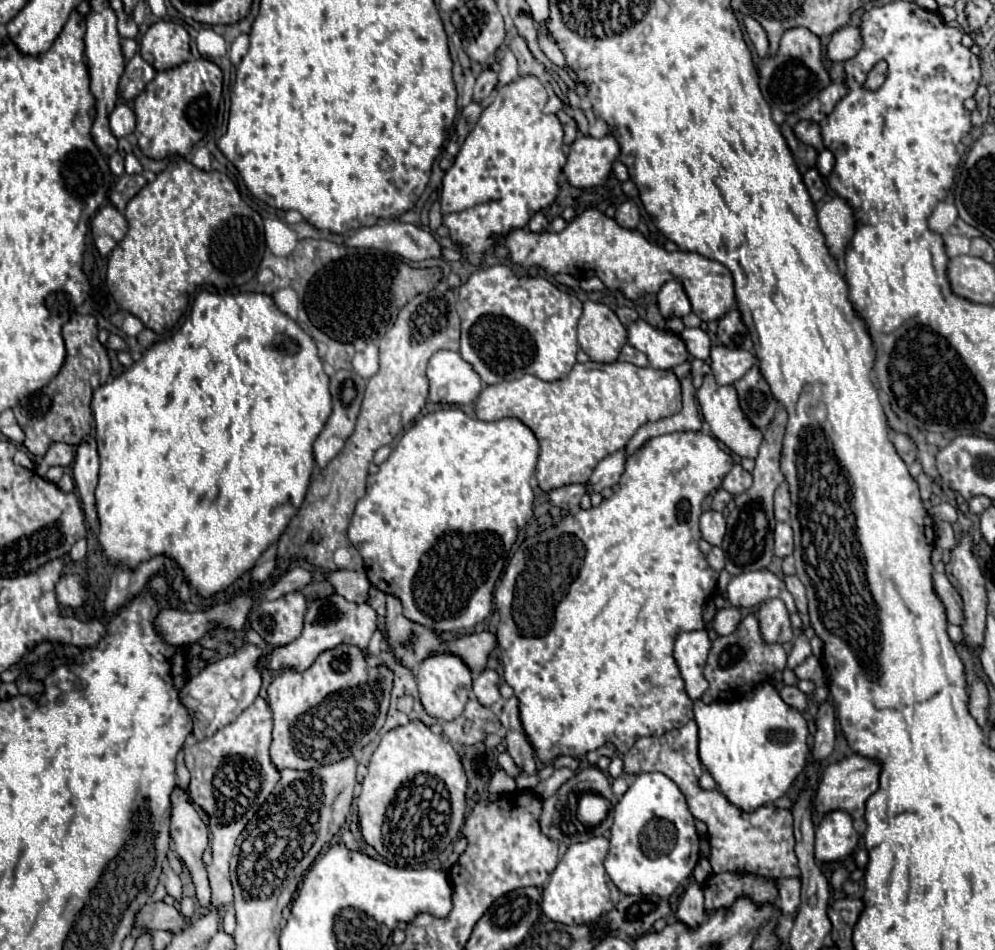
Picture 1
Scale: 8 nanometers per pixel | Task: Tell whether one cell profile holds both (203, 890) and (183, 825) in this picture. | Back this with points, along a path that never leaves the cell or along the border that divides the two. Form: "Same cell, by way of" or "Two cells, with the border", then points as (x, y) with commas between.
Same cell, by way of (197, 871)

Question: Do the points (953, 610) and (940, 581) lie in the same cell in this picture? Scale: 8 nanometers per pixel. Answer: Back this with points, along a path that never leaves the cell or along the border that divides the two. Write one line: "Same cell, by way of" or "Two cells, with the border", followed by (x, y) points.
Same cell, by way of (947, 596)

